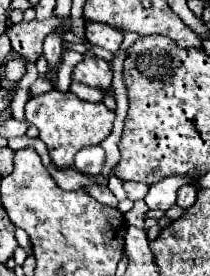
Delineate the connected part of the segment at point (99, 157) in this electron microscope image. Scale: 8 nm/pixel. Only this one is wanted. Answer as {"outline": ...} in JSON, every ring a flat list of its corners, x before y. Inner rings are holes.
{"outline":[[87,146,75,154,75,168,87,176,95,176,105,166,105,150,101,146]]}

